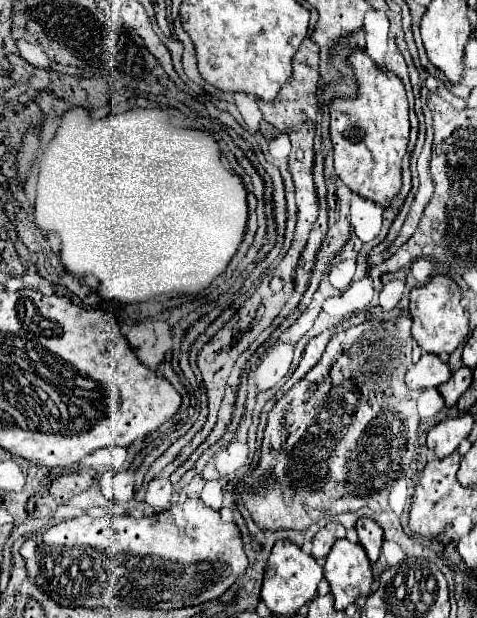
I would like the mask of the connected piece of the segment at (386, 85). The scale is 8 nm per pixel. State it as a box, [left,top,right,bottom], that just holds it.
[329,48,409,208]

